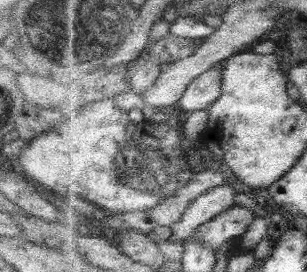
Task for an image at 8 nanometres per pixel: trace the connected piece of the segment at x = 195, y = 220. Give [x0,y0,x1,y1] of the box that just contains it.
[171,185,239,241]

